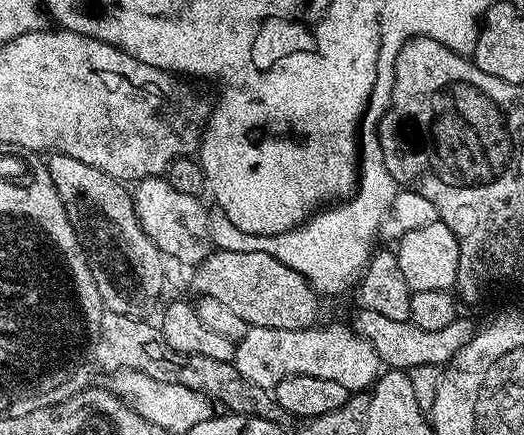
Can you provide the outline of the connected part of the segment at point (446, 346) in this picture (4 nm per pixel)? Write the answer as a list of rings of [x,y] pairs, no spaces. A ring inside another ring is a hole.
[[[358,310],[357,316],[351,320],[351,326],[358,335],[361,335],[375,349],[375,353],[381,358],[386,368],[394,371],[409,371],[419,365],[435,365],[444,368],[455,356],[461,352],[471,341],[475,334],[475,326],[469,319],[459,317],[451,325],[443,329],[419,329],[409,321],[390,321],[379,313]]]

